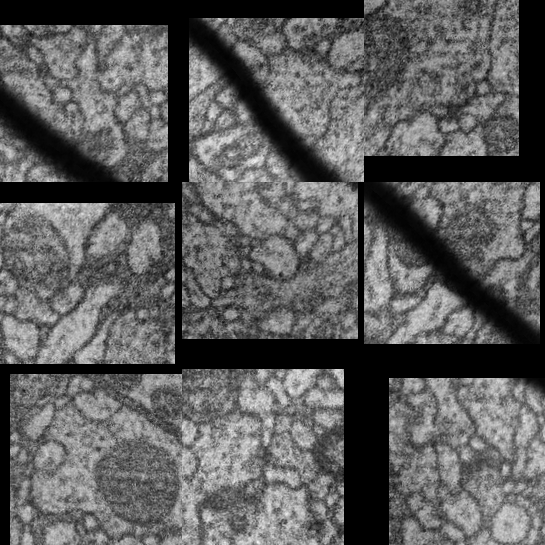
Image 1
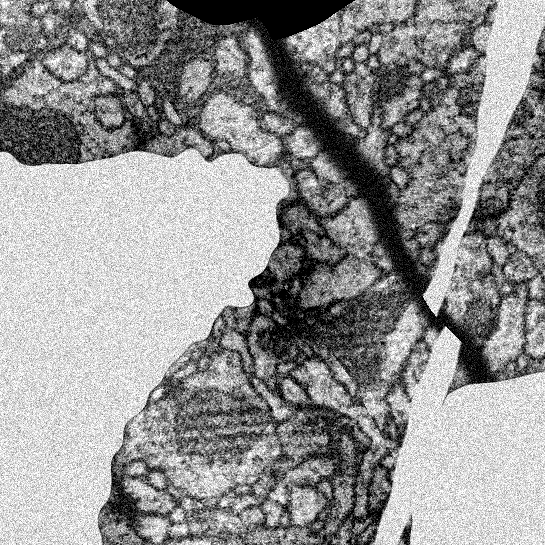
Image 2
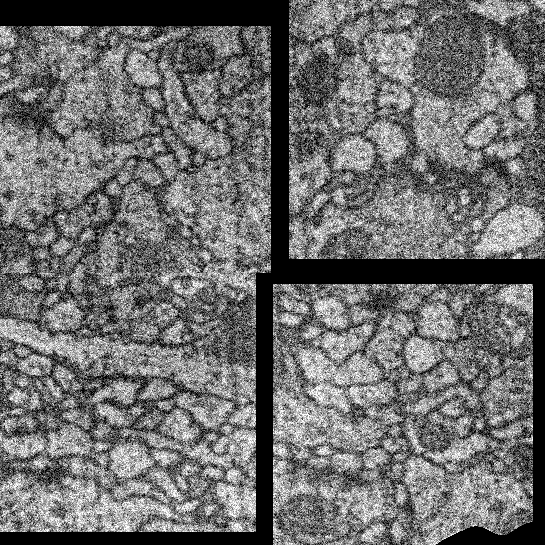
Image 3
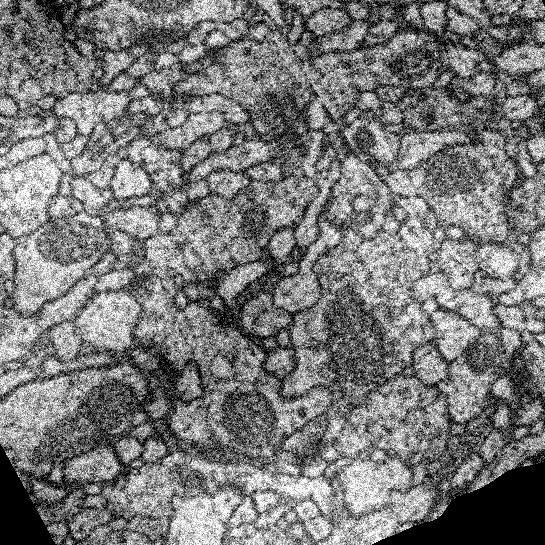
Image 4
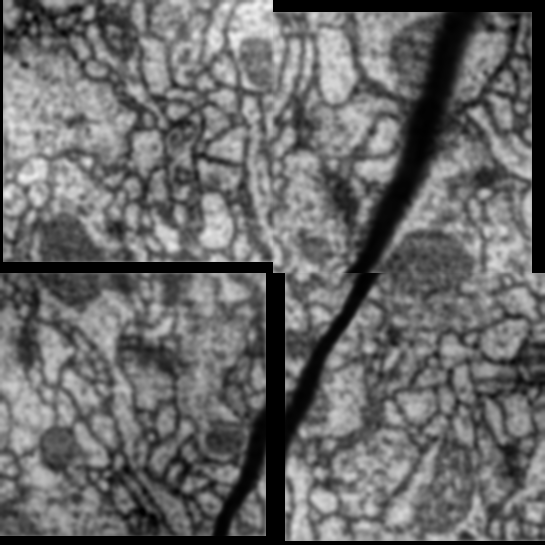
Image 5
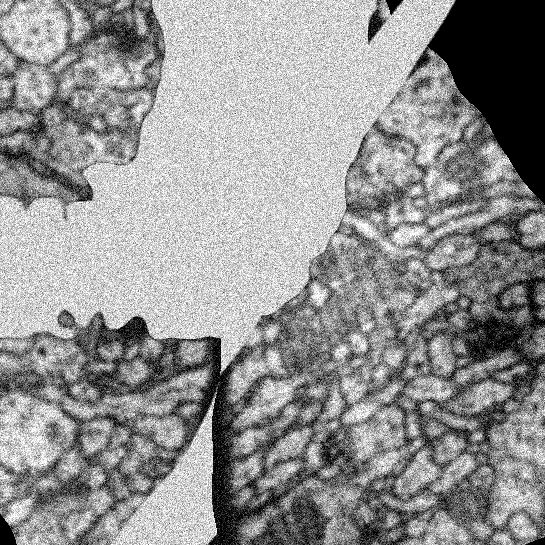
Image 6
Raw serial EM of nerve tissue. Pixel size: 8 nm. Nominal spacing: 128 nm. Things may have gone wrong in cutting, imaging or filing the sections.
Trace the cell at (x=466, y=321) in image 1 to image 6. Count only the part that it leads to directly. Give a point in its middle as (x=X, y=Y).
(x=360, y=344)

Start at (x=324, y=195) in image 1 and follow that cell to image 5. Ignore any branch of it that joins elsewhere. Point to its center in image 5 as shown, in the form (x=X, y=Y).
(x=322, y=403)

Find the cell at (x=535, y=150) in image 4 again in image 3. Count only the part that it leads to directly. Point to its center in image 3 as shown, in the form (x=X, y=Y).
(x=61, y=245)

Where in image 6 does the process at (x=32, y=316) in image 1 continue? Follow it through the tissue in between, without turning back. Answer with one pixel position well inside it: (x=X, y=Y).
(x=132, y=372)

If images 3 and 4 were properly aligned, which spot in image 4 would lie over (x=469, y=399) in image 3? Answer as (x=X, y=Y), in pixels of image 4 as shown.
(x=69, y=162)

